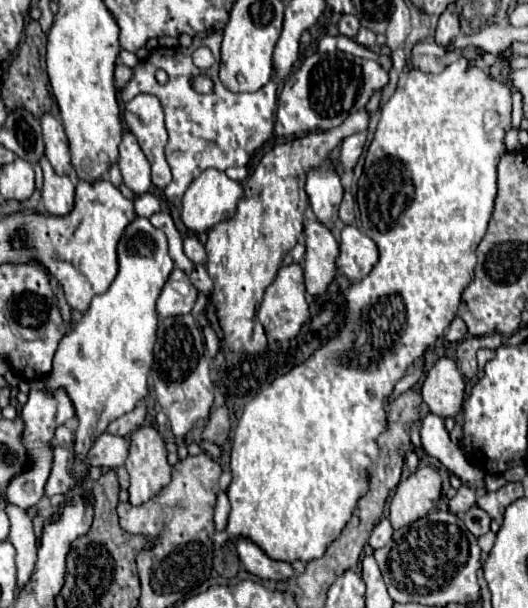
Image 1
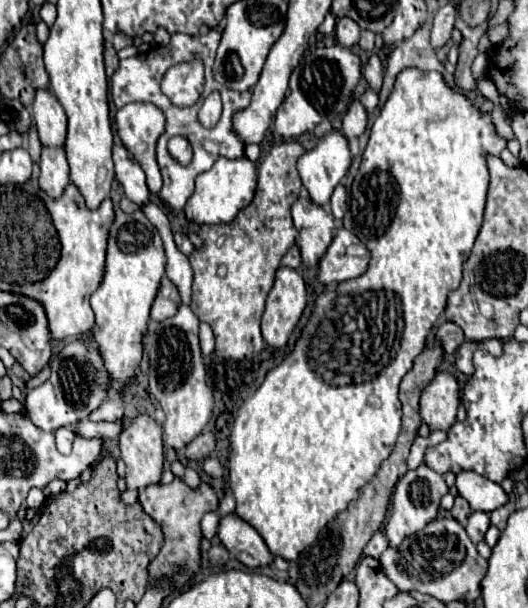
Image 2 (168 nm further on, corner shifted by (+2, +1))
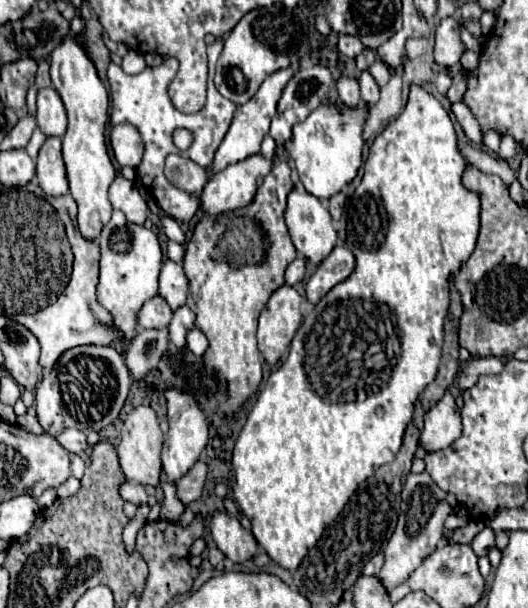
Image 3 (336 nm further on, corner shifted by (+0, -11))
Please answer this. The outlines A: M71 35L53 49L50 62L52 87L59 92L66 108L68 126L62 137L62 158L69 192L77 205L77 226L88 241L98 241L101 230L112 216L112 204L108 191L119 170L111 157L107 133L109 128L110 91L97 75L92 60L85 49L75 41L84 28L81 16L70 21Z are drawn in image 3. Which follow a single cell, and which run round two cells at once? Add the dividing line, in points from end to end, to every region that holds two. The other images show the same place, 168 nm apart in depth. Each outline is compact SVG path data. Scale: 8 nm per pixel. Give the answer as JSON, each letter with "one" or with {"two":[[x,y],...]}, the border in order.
{"A":"one"}

